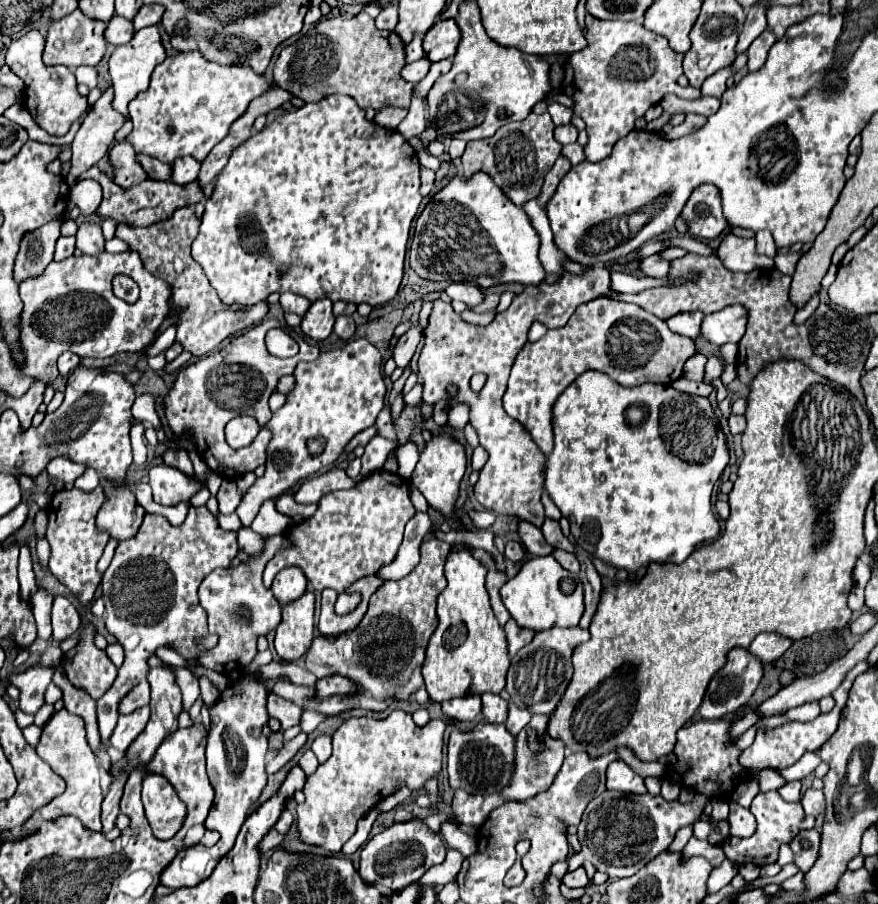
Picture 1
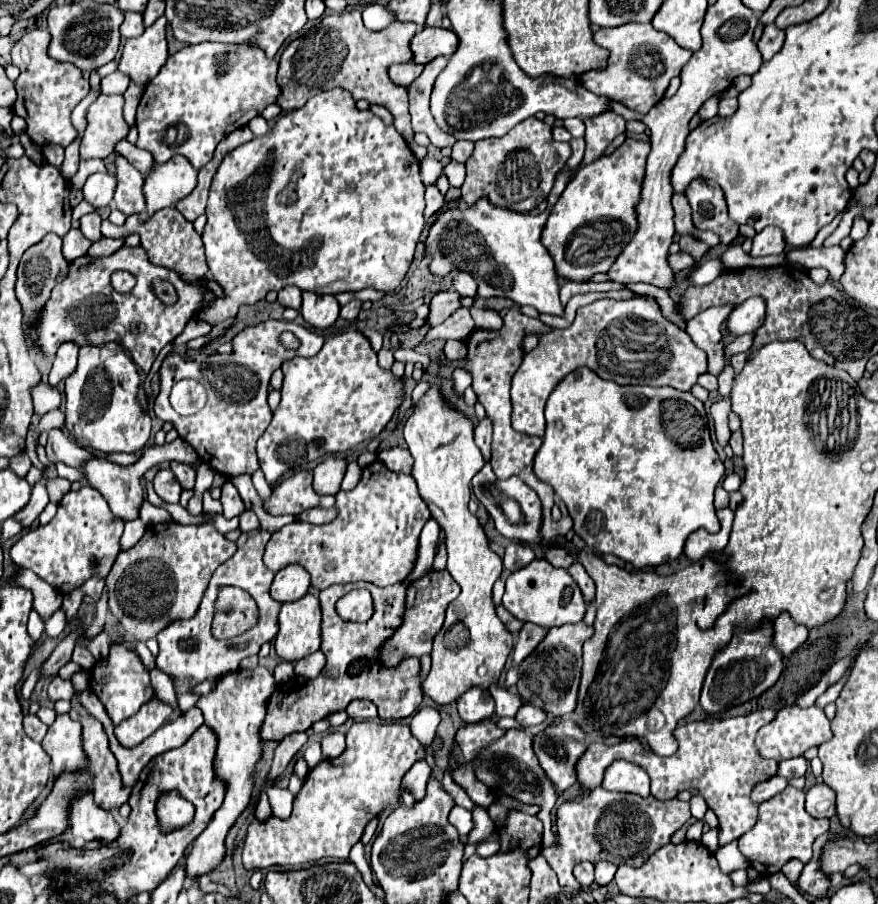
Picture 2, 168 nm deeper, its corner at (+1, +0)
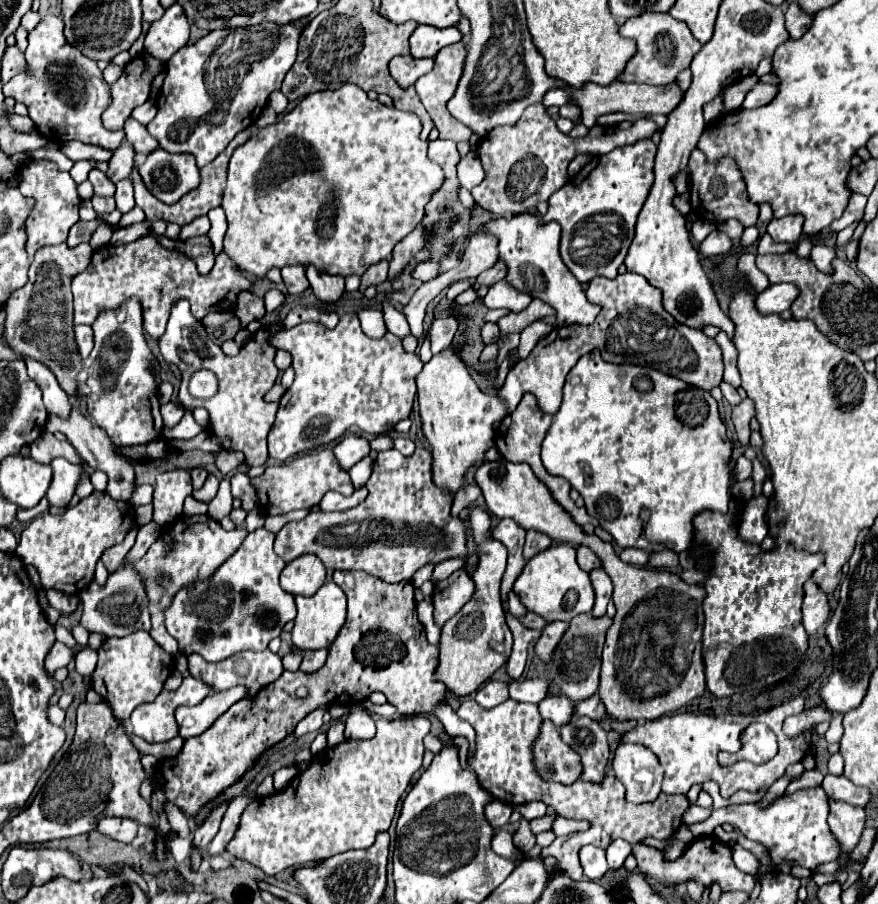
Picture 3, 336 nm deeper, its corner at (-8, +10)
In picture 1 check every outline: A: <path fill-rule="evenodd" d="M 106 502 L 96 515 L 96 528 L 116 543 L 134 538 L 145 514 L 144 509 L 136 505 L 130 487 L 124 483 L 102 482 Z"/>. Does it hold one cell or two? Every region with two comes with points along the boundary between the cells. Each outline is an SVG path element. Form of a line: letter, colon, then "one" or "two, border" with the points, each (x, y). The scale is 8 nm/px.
A: one

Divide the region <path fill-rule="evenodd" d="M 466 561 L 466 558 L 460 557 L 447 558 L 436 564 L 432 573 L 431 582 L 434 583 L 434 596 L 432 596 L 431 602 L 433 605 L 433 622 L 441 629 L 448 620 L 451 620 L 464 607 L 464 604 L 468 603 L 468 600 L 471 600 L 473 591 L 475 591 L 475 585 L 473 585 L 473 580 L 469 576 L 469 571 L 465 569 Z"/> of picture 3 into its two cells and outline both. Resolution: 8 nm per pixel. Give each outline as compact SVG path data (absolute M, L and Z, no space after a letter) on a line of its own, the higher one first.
M447 558L444 561L440 561L435 565L434 572L432 573L431 582L436 583L440 580L444 580L454 573L456 570L465 569L466 558Z
M466 569L456 570L448 578L434 583L431 602L434 624L442 629L471 600L473 591L475 585Z

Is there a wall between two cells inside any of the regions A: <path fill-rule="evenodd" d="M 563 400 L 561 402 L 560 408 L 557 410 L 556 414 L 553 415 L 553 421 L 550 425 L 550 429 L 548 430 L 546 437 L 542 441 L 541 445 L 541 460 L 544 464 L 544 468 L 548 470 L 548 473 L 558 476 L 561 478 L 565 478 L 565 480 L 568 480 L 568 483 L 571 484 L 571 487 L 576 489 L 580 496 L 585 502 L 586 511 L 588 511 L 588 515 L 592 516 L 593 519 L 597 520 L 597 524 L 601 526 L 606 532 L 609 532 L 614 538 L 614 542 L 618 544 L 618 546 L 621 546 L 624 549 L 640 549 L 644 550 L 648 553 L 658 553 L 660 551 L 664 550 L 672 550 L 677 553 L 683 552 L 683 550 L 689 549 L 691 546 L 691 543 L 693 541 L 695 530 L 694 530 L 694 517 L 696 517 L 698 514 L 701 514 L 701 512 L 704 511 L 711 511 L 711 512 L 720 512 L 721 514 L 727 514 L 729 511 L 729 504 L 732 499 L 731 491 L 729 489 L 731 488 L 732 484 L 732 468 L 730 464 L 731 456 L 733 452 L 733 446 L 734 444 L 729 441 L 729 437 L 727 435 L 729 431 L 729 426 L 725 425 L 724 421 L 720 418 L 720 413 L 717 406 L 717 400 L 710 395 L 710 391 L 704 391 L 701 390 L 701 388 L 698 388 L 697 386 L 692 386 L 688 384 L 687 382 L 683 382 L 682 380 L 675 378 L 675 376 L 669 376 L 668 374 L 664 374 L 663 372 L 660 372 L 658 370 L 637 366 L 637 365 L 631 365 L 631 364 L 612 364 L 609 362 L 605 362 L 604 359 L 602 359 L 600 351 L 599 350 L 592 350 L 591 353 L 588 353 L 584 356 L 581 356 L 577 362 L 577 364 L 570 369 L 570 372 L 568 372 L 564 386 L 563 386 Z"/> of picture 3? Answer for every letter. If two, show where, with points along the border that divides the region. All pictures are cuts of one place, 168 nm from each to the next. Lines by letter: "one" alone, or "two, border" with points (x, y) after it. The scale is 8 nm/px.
A: one

